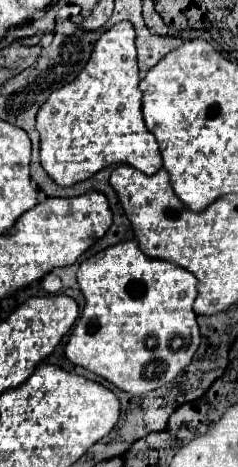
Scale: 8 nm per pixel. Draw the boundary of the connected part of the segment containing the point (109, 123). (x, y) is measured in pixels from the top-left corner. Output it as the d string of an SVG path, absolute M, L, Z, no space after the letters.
M121 21L99 37L83 71L41 105L37 131L41 135L41 165L63 187L85 181L115 163L131 165L147 175L155 175L163 167L155 135L147 131L141 115L135 29L131 23Z

